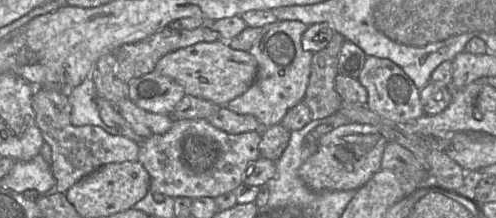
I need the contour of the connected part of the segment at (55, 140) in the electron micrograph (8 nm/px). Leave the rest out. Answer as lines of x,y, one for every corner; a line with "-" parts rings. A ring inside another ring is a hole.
36,88
31,99
31,106
43,139
51,147
51,169
58,193
65,194
74,184
101,166
138,161
139,143
122,135
113,136
98,126
73,126
70,120
72,106
67,92

